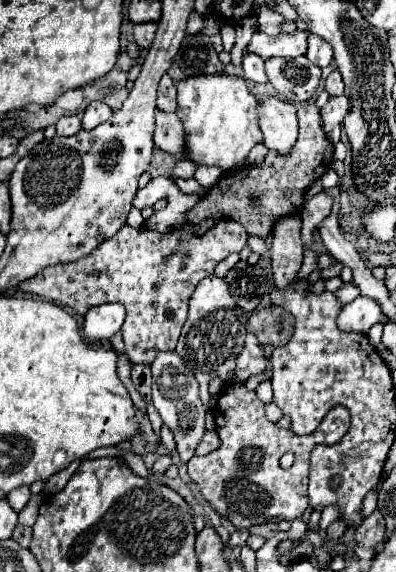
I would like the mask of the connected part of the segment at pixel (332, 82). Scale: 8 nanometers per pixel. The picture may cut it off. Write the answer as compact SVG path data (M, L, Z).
M333 71L327 81L325 81L325 91L329 95L343 95L343 79L339 75L339 71Z

